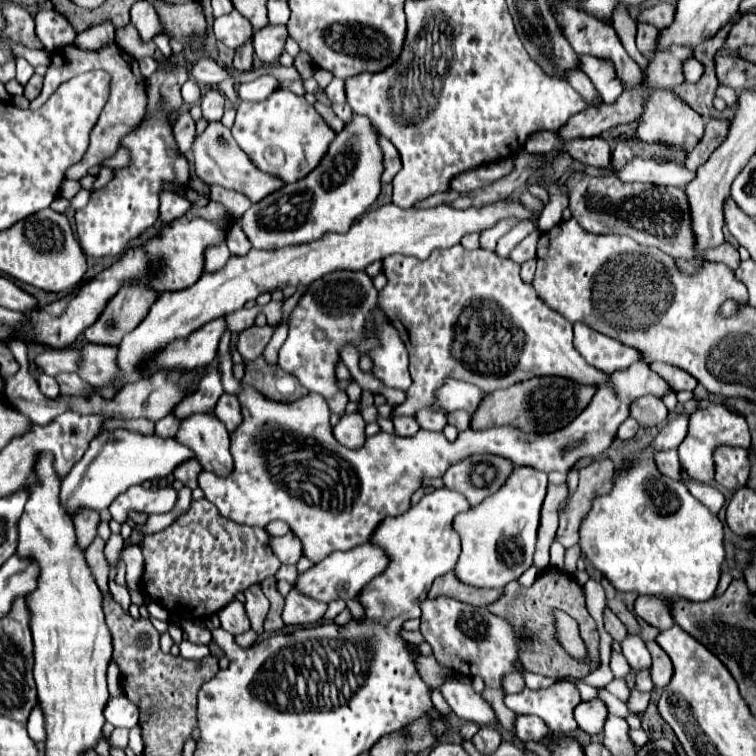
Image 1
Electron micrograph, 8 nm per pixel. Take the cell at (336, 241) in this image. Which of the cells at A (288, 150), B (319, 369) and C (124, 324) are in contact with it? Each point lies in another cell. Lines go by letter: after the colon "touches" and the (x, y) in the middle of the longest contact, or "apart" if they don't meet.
A: apart
B: touches (329, 274)
C: touches (139, 323)

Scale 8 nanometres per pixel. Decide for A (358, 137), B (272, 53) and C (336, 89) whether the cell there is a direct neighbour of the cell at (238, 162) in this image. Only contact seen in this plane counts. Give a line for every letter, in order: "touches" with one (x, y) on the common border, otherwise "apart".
A: touches (268, 195)
B: apart
C: apart

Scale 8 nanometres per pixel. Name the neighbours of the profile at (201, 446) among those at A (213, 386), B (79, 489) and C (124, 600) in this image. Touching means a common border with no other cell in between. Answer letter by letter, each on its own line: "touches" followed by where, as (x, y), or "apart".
A: touches (197, 413)
B: touches (186, 447)
C: apart

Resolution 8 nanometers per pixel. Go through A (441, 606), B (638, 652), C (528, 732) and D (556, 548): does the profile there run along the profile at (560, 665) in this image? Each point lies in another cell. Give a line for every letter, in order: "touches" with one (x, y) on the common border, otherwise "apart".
A: touches (515, 628)
B: apart
C: apart
D: touches (558, 569)

